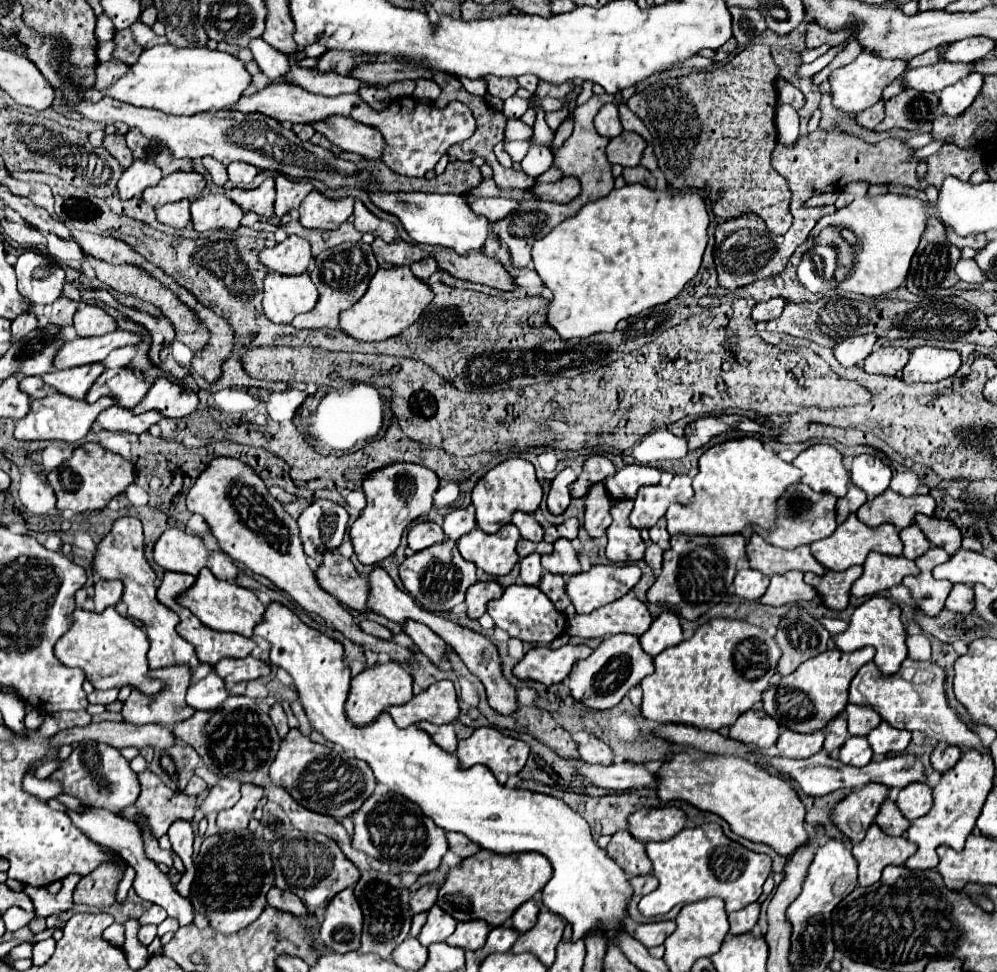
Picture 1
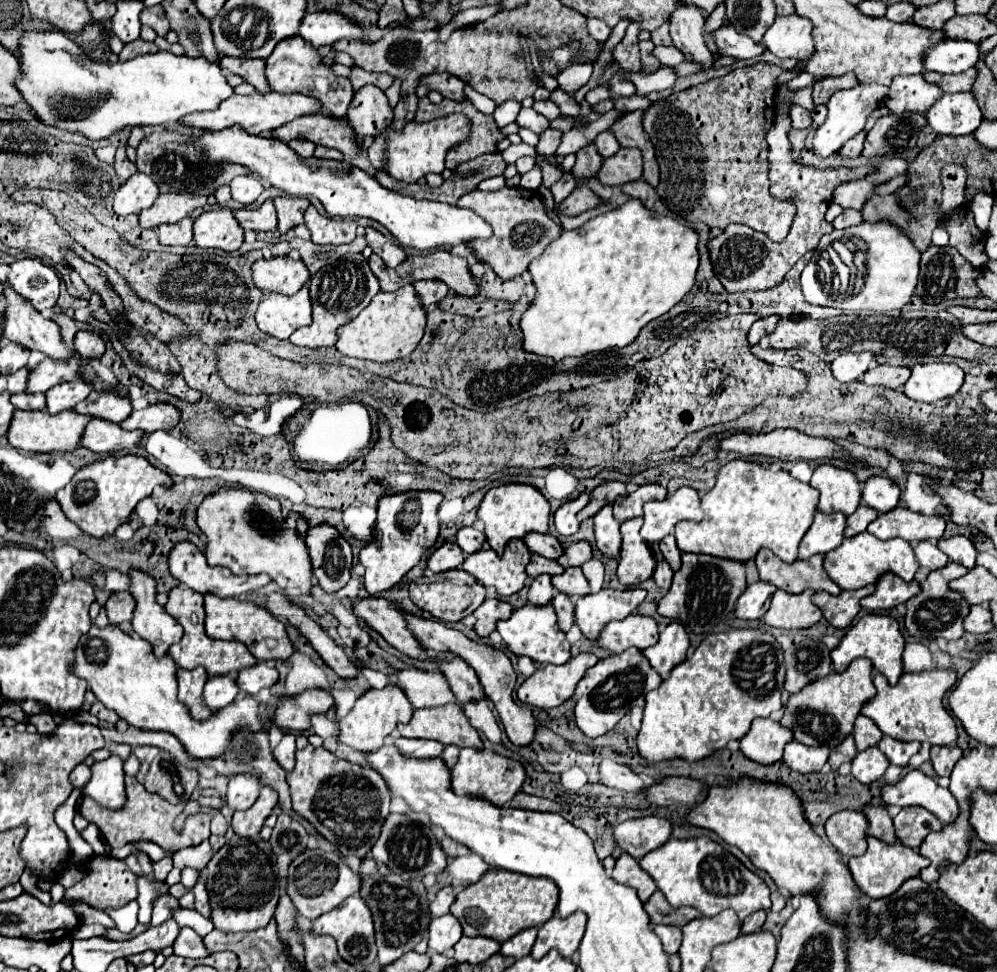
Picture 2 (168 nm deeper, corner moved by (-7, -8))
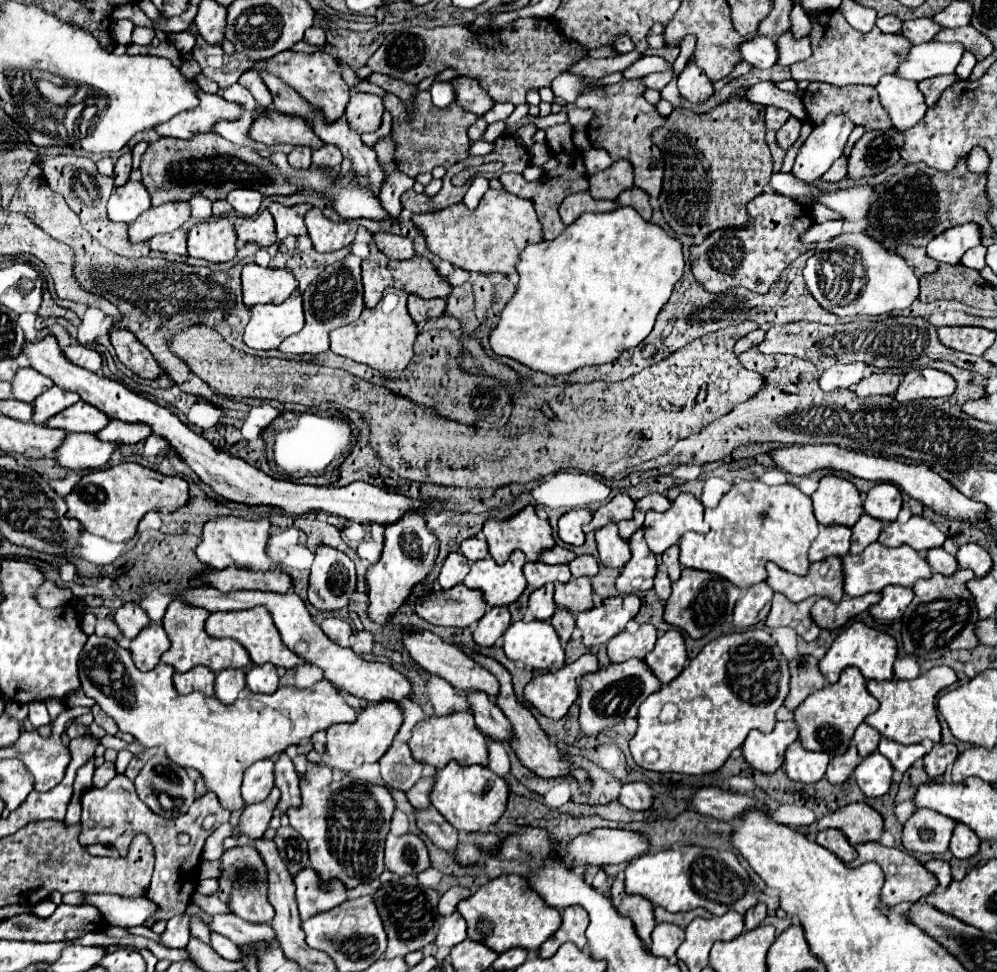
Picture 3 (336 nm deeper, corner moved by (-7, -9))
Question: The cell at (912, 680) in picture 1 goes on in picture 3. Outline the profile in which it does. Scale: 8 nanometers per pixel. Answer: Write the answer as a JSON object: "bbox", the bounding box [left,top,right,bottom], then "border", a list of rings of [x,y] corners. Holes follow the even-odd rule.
{"bbox":[866,666,958,744],"border":[[[936,666],[914,680],[888,680],[888,682],[868,680],[868,692],[880,702],[880,708],[874,714],[866,716],[866,724],[876,728],[884,738],[896,740],[900,744],[908,742],[918,744],[926,738],[932,742],[940,742],[942,728],[938,722],[934,702],[938,692],[944,690],[946,686],[952,686],[956,680],[958,680],[956,672],[950,666]],[[902,738],[916,738],[916,740],[902,740]]]}

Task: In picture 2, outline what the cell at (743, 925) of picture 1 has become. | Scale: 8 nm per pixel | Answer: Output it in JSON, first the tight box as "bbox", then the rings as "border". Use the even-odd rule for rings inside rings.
{"bbox":[742,911,766,933],"border":[[[756,911],[752,915],[748,915],[742,923],[742,933],[754,933],[754,931],[760,931],[762,925],[766,921],[766,911]]]}

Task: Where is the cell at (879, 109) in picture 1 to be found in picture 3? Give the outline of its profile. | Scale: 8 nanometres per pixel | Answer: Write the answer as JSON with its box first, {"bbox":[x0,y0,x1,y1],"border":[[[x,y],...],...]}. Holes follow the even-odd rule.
{"bbox":[822,156,848,182],"border":[[[840,156],[840,158],[830,166],[830,170],[822,176],[822,180],[828,180],[828,182],[842,180],[842,178],[846,176],[846,166],[848,166],[848,156]]]}

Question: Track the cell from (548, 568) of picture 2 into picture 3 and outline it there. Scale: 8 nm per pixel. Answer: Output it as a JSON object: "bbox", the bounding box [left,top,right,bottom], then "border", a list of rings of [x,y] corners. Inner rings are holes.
{"bbox":[524,562,570,588],"border":[[[526,562],[524,564],[524,576],[532,588],[540,588],[548,582],[568,582],[570,580],[570,568],[568,564],[544,564],[544,562]]]}

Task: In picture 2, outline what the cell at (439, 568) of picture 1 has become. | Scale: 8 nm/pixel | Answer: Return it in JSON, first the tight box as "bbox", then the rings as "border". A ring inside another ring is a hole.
{"bbox":[410,569,486,623],"border":[[[456,569],[456,571],[448,571],[434,577],[422,577],[410,583],[410,599],[422,611],[428,611],[432,617],[444,623],[450,623],[450,621],[460,621],[466,615],[474,613],[486,599],[486,587],[480,585],[474,577],[464,573],[462,569]]]}

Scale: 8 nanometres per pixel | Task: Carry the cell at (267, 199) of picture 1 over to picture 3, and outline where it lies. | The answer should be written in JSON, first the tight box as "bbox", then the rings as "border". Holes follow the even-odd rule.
{"bbox":[234,210,276,246],"border":[[[268,210],[256,216],[238,216],[234,228],[238,240],[242,242],[256,242],[260,246],[270,246],[276,242],[276,224]]]}

